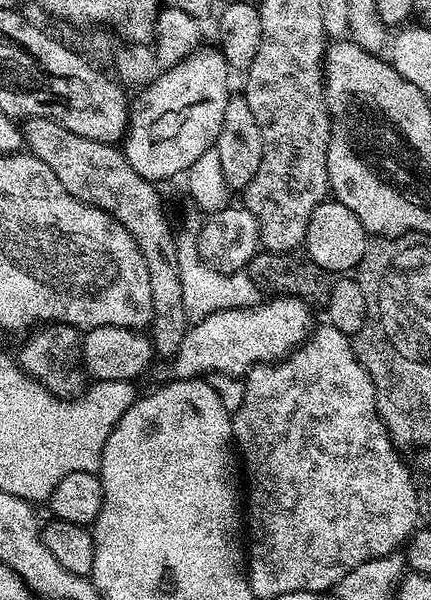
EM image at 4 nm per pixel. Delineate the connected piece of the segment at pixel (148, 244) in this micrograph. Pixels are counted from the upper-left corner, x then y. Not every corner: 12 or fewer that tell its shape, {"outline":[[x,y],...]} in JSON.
{"outline":[[21,125],[68,194],[115,216],[152,286],[148,335],[173,360],[191,322],[159,185],[121,147]]}

